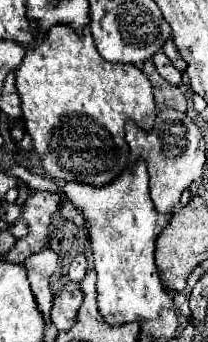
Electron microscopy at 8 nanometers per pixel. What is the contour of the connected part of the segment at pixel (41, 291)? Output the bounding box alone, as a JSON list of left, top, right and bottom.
[24,248,56,322]

